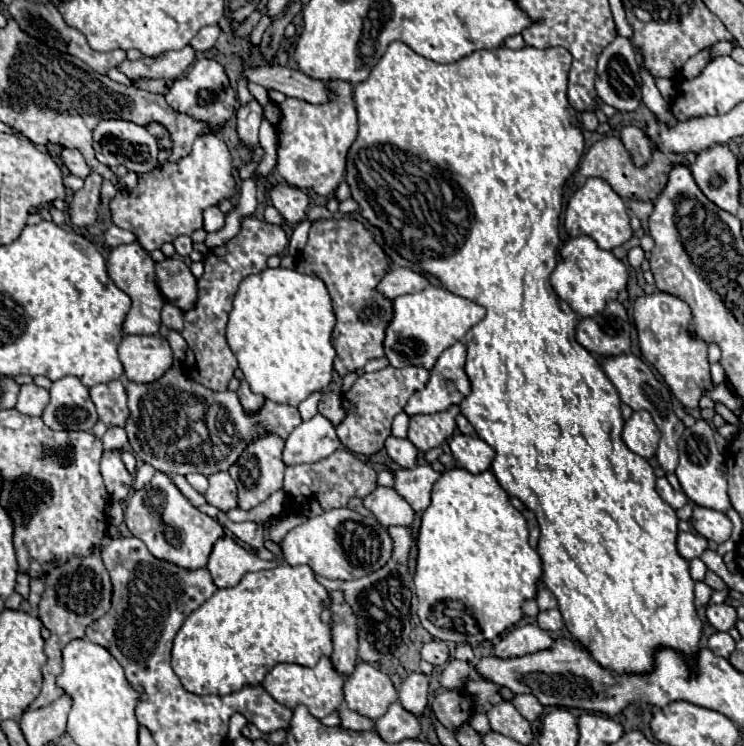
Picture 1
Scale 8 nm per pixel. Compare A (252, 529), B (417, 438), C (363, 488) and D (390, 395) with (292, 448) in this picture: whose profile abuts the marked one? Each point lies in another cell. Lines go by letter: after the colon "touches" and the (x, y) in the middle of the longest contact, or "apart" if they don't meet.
A: apart
B: apart
C: touches (316, 461)
D: touches (338, 437)

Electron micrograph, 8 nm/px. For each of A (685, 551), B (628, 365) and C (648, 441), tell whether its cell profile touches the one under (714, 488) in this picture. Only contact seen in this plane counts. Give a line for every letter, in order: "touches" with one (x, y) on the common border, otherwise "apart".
A: apart
B: touches (677, 450)
C: apart

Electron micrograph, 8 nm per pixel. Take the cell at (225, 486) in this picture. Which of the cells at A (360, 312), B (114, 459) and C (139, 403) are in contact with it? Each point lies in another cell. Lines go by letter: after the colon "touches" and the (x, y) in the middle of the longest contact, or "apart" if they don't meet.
A: apart
B: apart
C: touches (217, 472)

